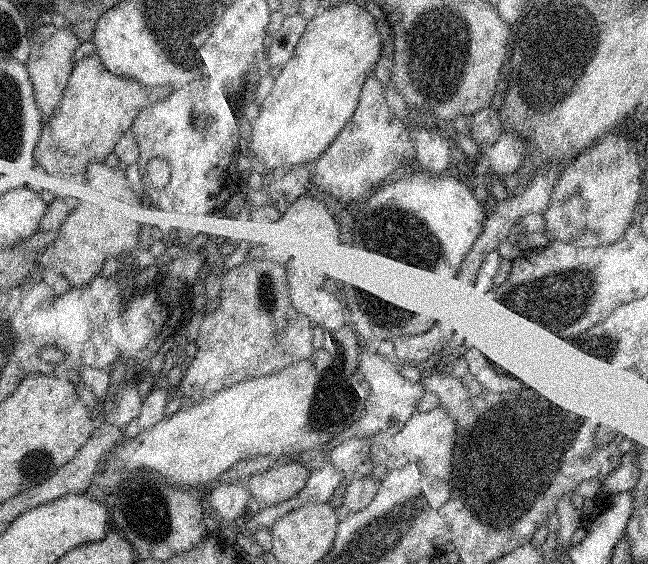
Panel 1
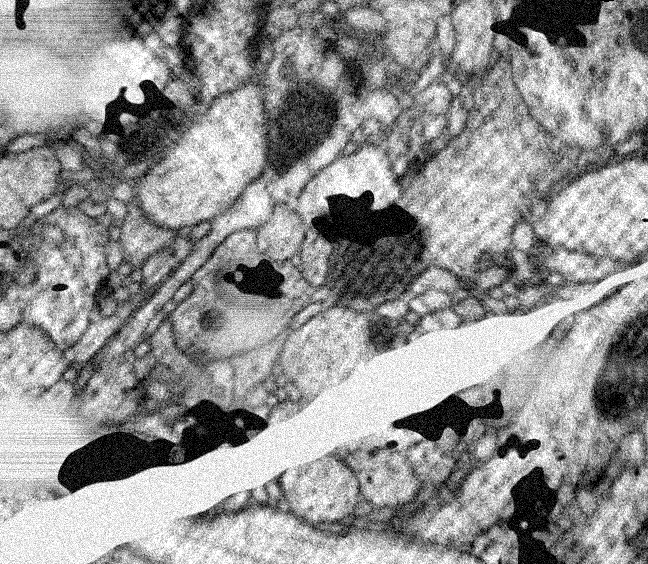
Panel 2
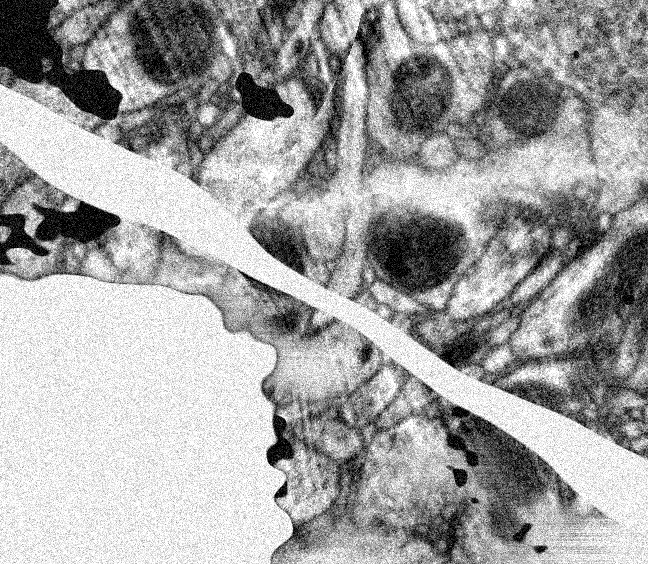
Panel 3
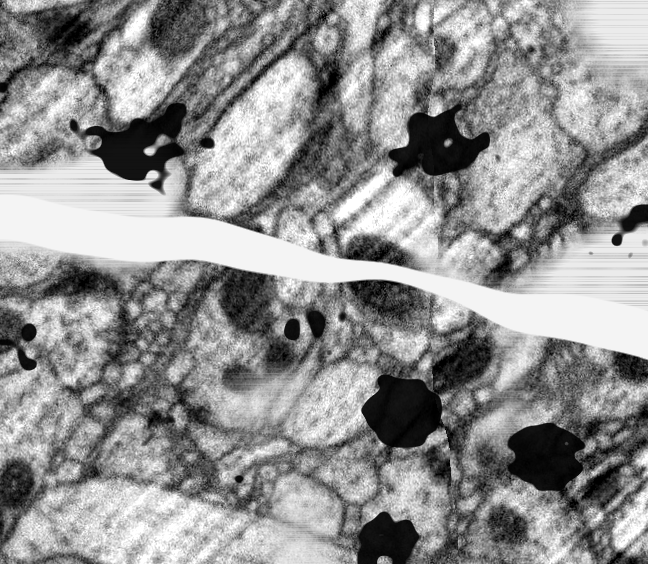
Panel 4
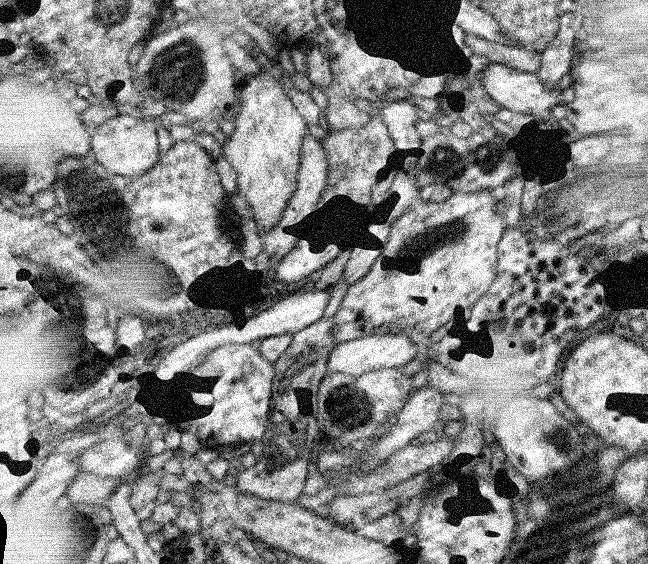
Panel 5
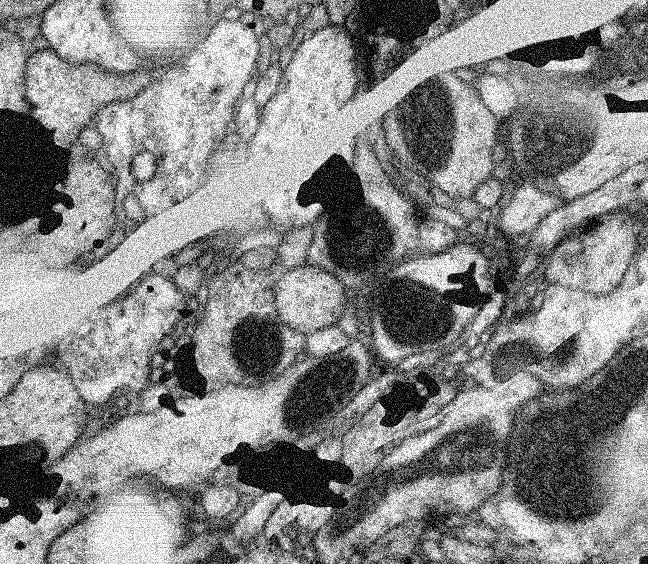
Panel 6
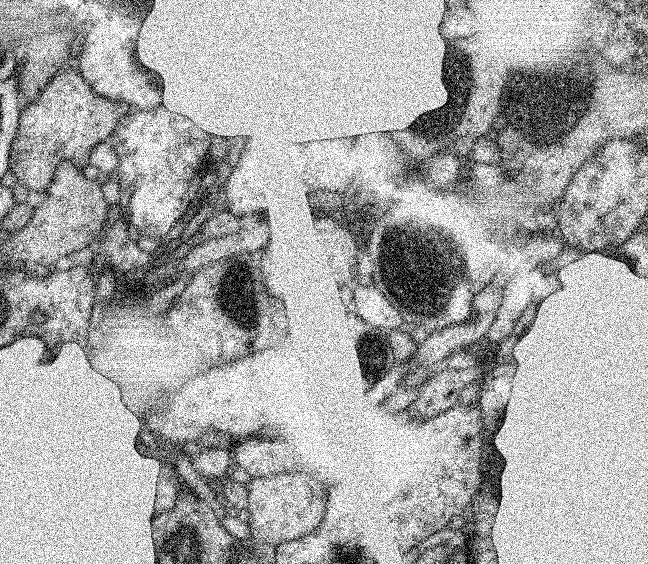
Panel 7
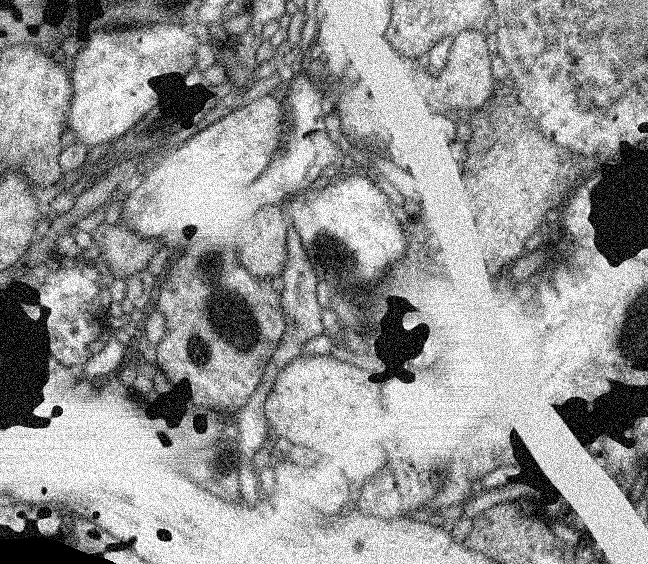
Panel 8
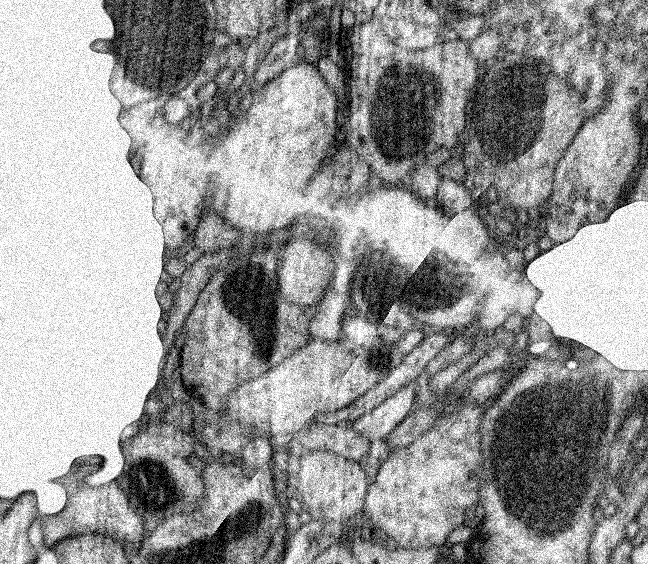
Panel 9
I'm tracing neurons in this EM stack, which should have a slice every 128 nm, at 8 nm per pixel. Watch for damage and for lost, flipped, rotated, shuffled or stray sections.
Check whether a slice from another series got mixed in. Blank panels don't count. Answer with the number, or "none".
5

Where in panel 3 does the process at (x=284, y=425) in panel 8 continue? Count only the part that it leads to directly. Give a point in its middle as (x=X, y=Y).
(x=339, y=357)

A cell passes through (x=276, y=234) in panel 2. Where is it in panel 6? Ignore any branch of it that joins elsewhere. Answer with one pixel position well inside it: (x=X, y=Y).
(x=310, y=298)

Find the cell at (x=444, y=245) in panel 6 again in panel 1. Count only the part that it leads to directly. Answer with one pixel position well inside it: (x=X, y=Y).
(x=432, y=152)

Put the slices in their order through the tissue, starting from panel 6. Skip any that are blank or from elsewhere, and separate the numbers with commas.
6, 1, 7, 9, 3, 4, 8, 2

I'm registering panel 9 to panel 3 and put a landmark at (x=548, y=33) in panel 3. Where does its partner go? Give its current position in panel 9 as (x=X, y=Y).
(x=530, y=24)

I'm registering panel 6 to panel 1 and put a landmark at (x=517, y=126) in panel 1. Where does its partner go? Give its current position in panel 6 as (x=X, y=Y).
(x=514, y=195)

